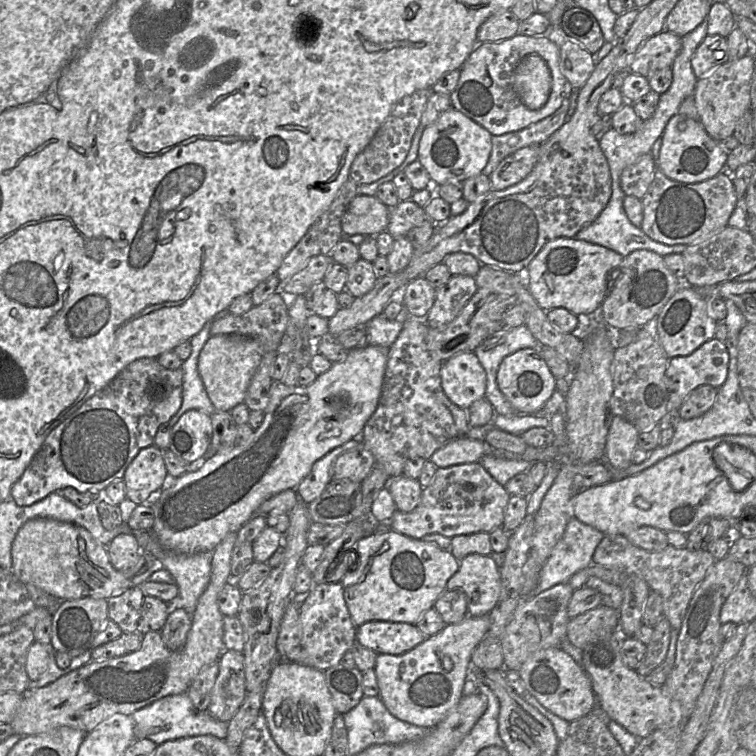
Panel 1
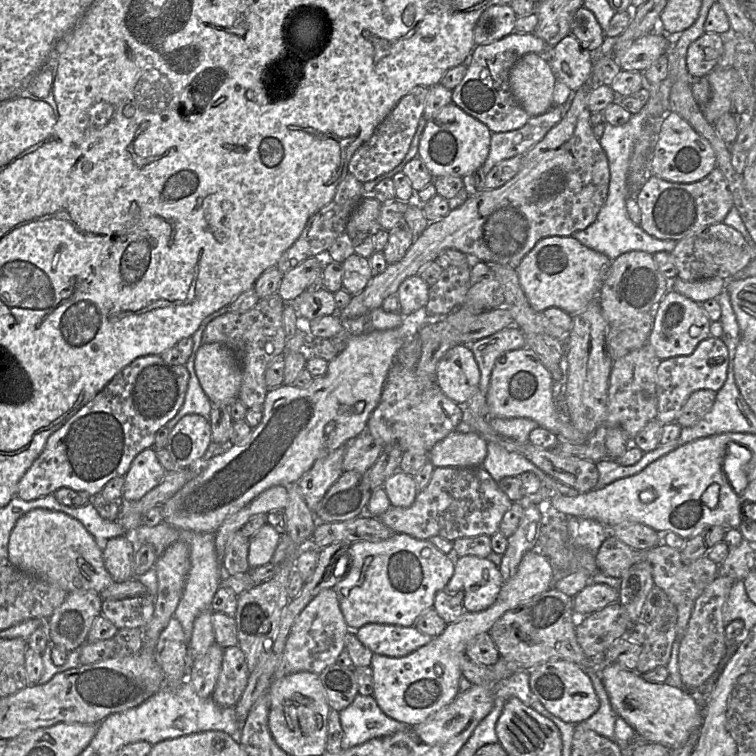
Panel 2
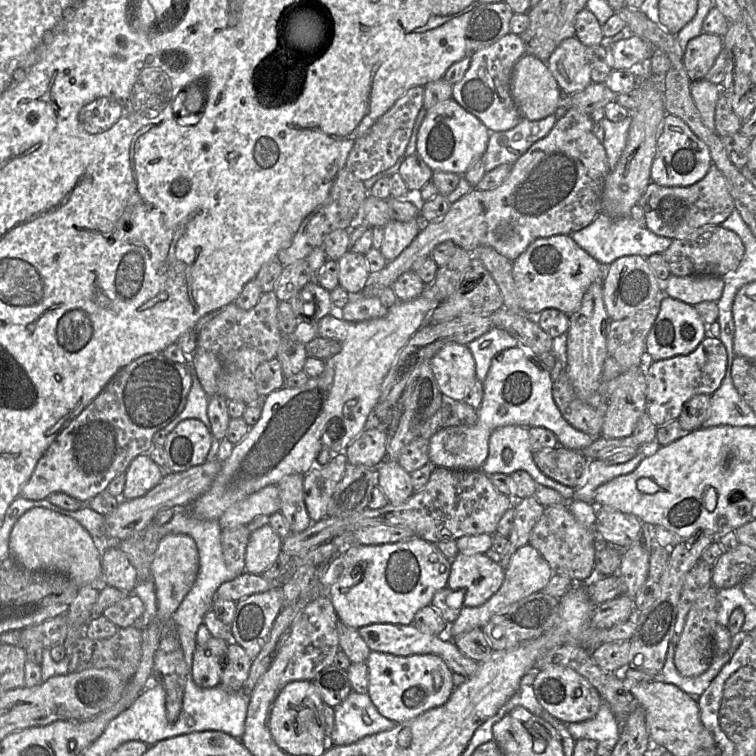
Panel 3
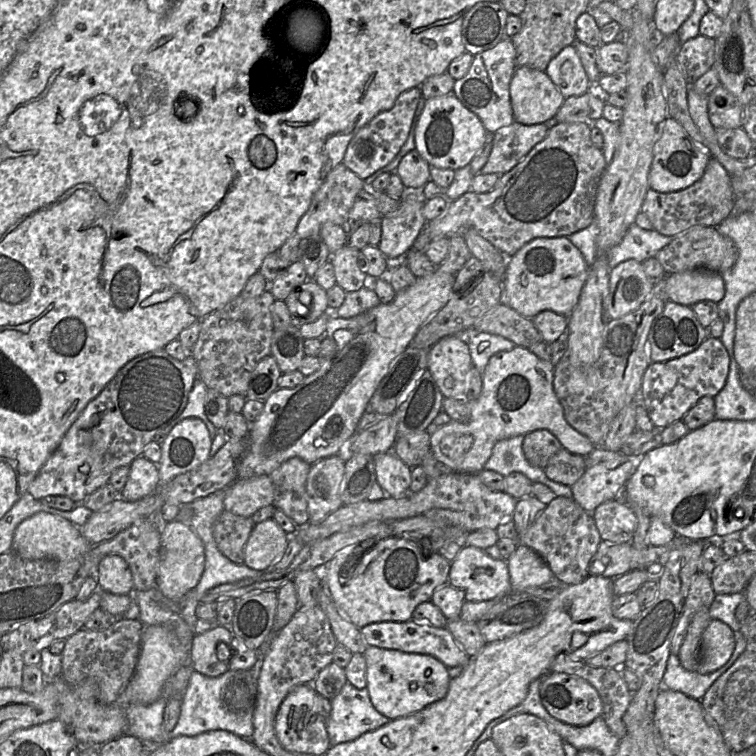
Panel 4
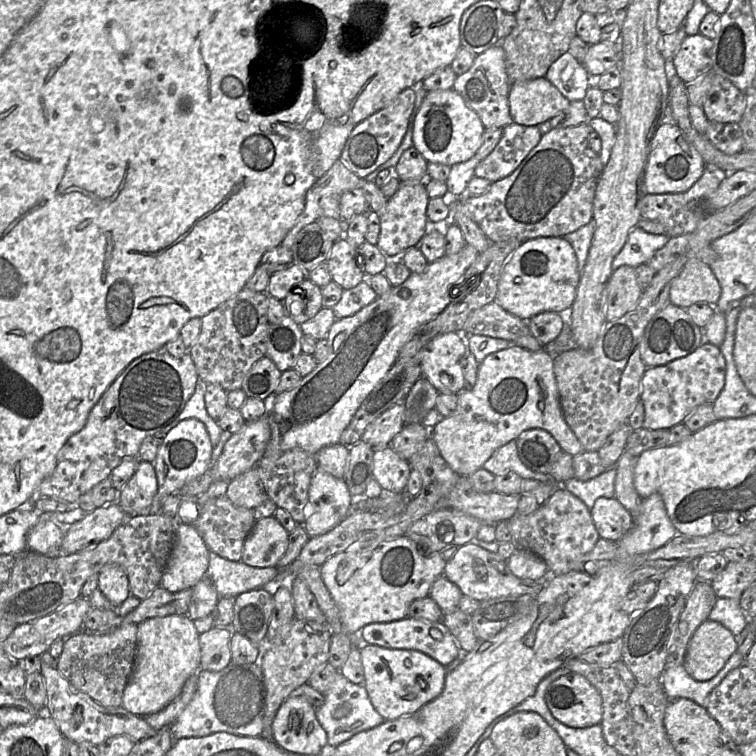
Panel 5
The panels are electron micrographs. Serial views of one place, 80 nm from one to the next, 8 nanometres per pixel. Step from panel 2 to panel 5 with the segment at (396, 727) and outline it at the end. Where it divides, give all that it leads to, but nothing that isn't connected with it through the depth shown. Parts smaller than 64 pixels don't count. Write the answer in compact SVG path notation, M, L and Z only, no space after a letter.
M340 671L331 687L322 694L324 703L315 710L315 713L326 731L328 749L335 748L359 732L379 726L386 721L373 707L364 685L352 683Z

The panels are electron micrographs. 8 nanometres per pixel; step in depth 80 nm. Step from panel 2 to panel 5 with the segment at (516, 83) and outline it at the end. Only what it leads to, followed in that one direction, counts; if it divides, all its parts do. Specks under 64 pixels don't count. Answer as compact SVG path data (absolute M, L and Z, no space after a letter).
M545 77L514 82L509 91L512 120L525 126L549 121L565 110L570 102Z

